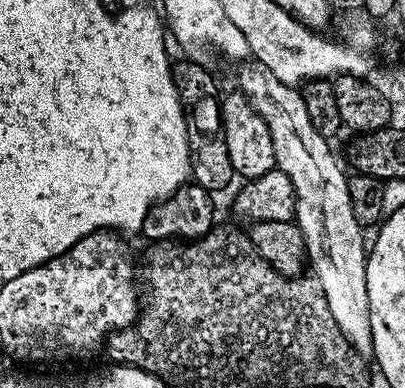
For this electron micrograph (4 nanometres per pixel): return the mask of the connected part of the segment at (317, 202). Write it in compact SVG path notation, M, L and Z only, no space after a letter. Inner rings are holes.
M249 60L240 67L237 74L236 89L249 98L251 108L263 116L267 124L267 132L271 132L271 144L275 144L276 169L282 170L291 180L297 197L297 213L295 221L303 232L305 253L308 265L313 266L312 273L323 284L323 296L327 296L327 308L331 308L331 316L339 328L339 332L352 346L355 353L369 360L373 358L373 337L371 336L371 312L367 296L367 238L366 231L355 220L355 212L351 208L349 195L349 178L341 171L337 158L333 155L330 139L324 138L315 130L311 119L307 116L307 106L302 98L302 91L296 86L283 84L271 68L261 62Z

